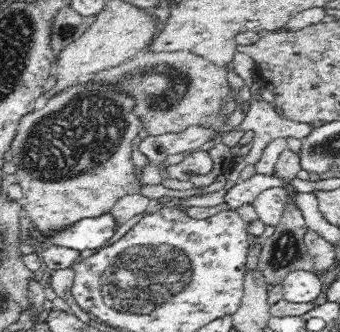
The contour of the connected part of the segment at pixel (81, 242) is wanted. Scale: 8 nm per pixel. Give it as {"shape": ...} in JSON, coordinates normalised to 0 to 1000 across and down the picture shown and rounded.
{"shape":[[[318,639],[279,657],[235,660],[218,678],[176,690],[165,702],[147,702],[147,708],[118,702],[103,678],[88,675],[88,720],[103,714],[112,726],[126,726],[129,741],[174,738],[241,762],[247,750],[288,750],[312,738],[341,693],[341,663]]]}

